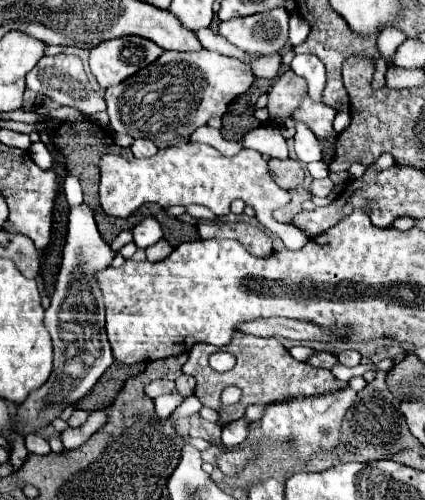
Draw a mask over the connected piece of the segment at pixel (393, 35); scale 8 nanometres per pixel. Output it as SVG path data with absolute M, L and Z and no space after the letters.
M391 27L391 29L383 29L383 33L379 33L379 39L377 39L377 47L381 51L381 55L385 59L391 59L395 49L407 39L407 35L399 29L399 27Z

